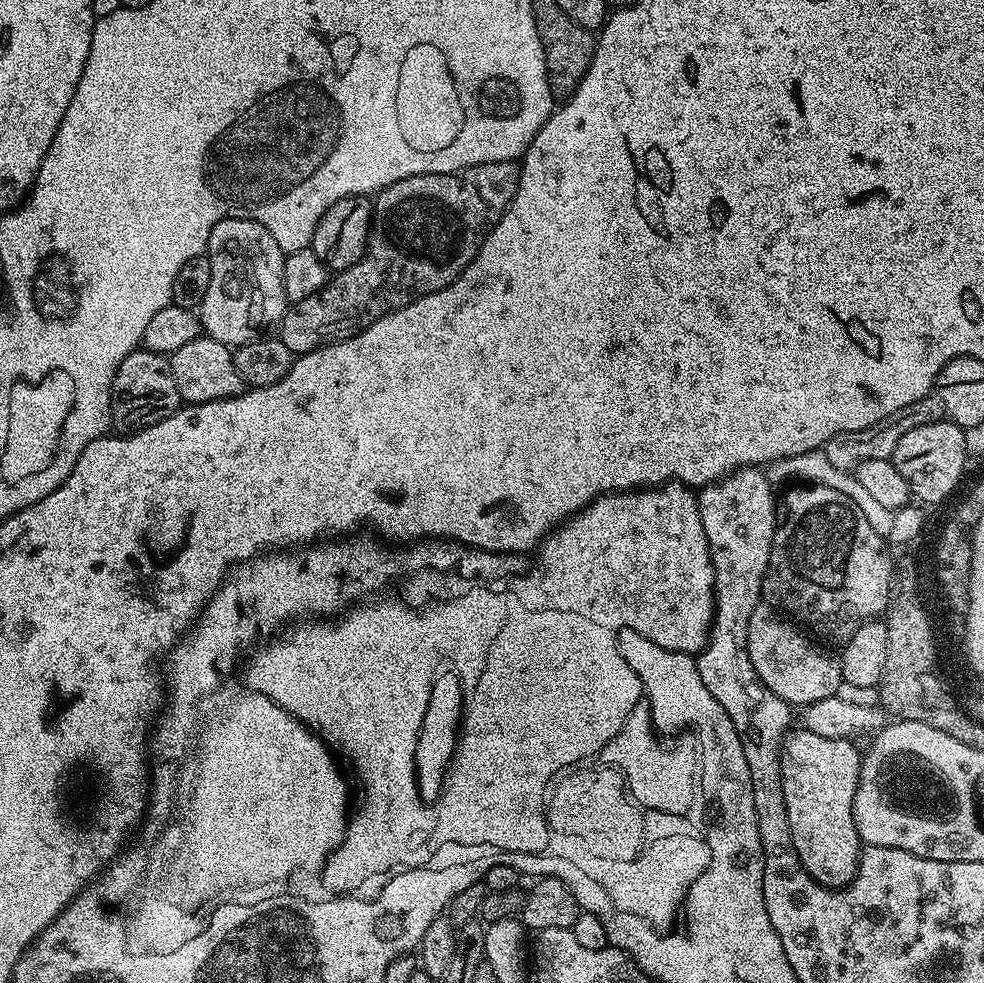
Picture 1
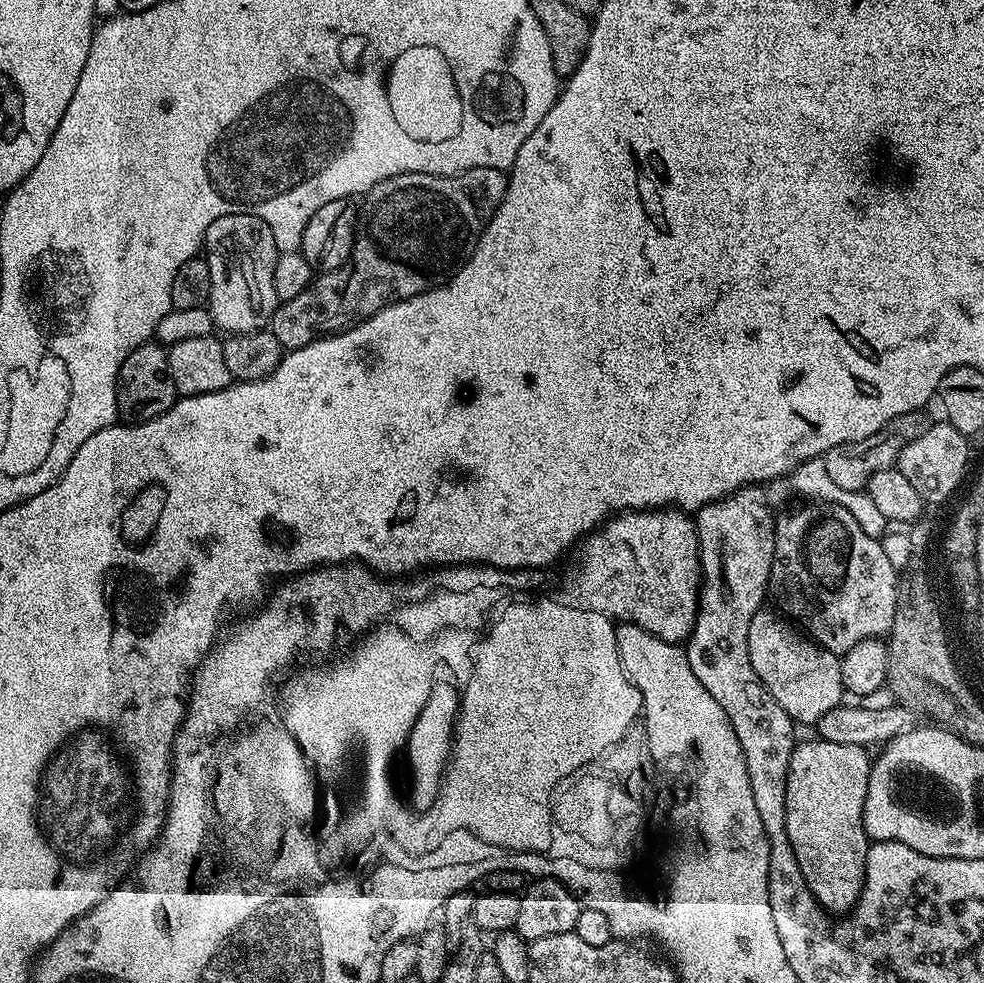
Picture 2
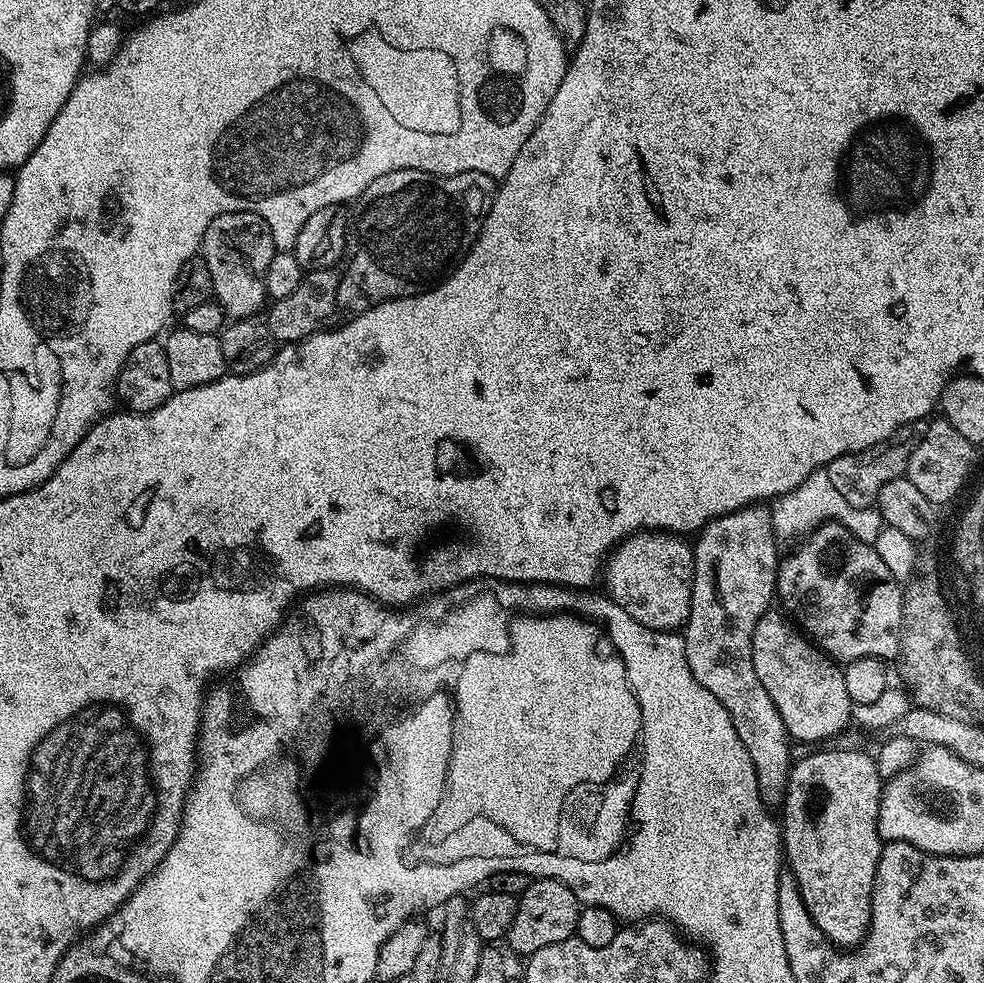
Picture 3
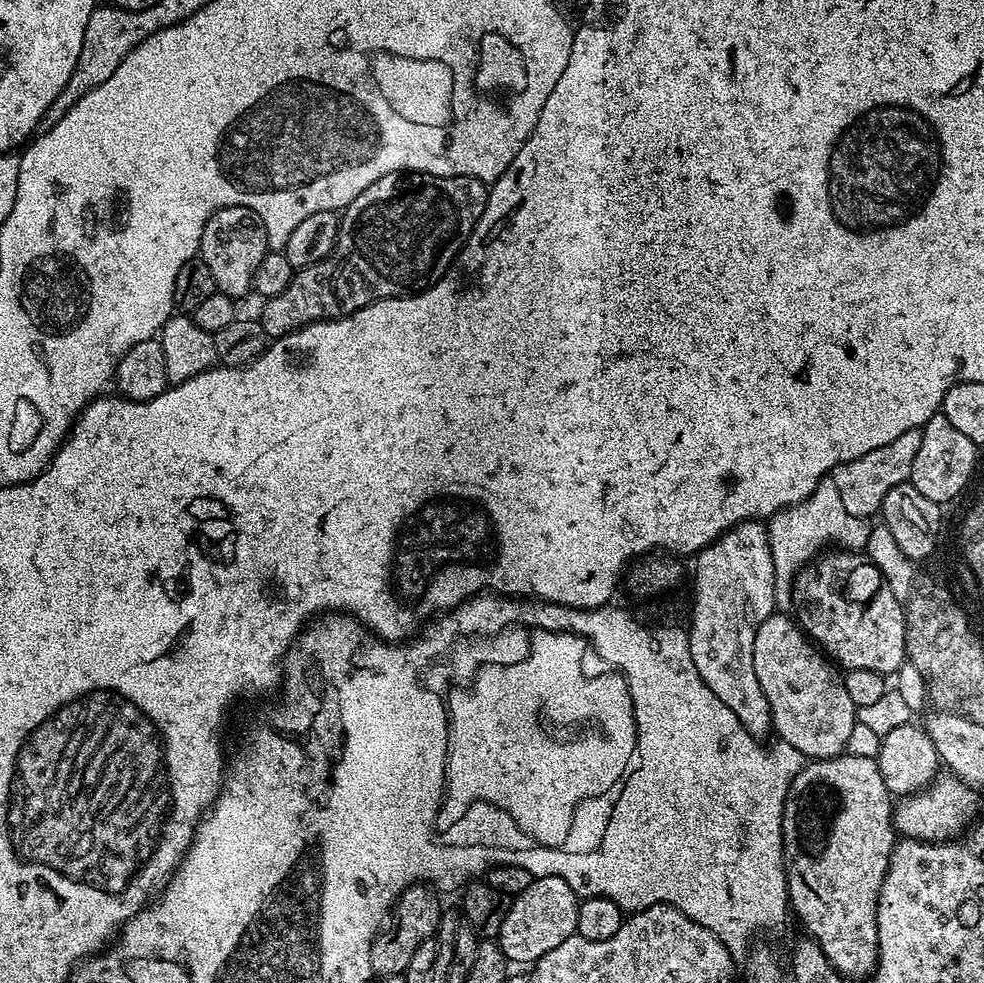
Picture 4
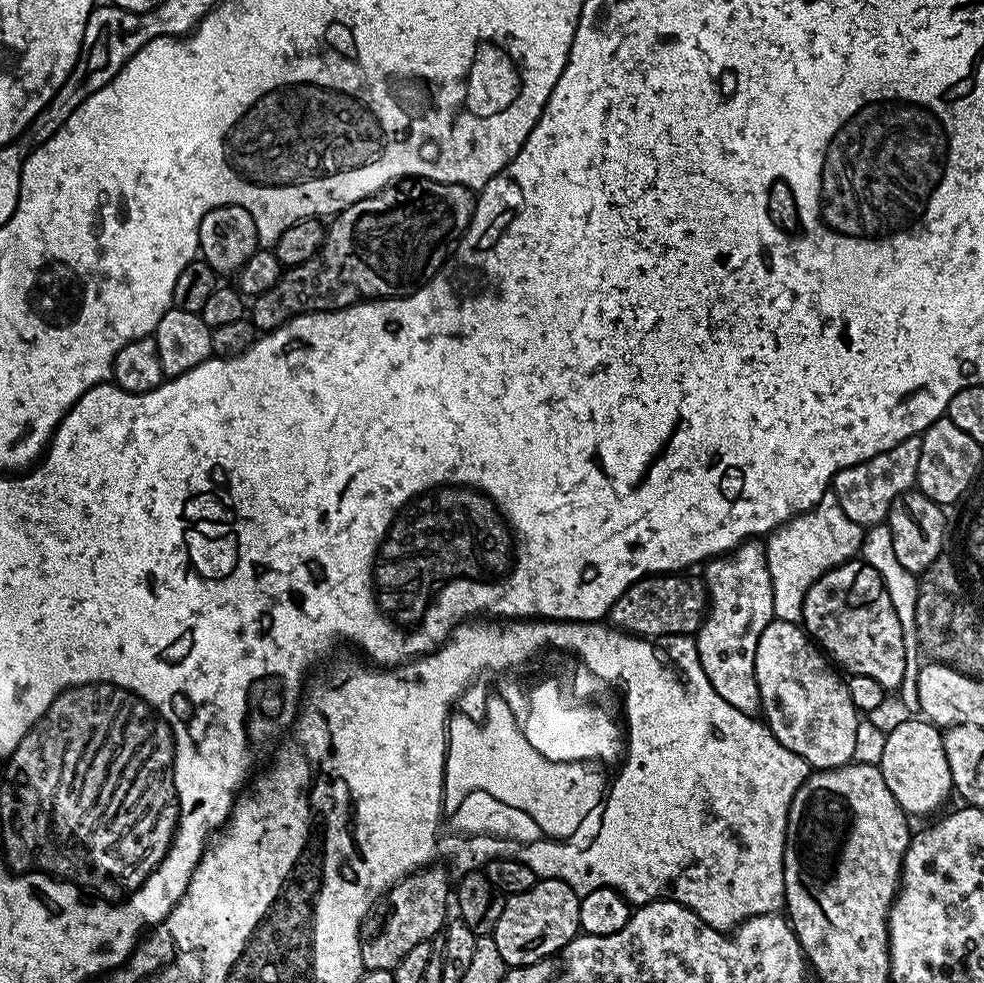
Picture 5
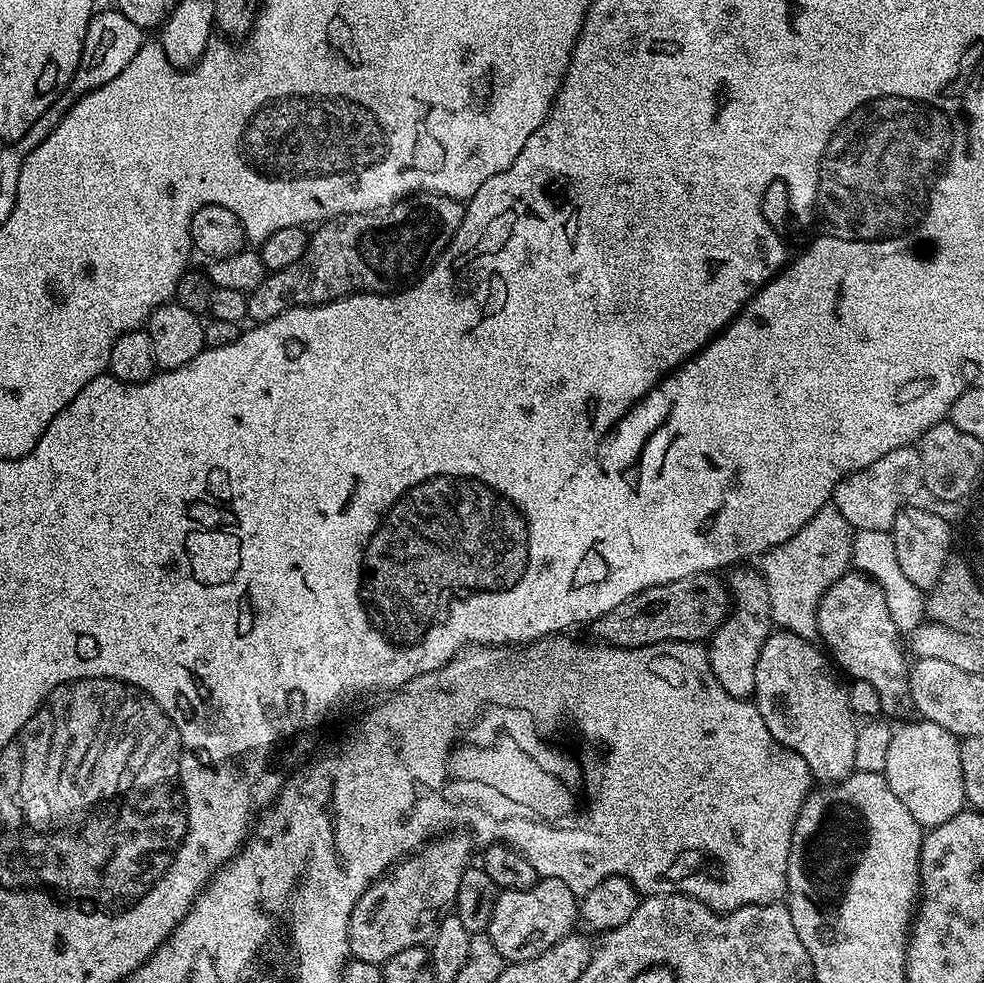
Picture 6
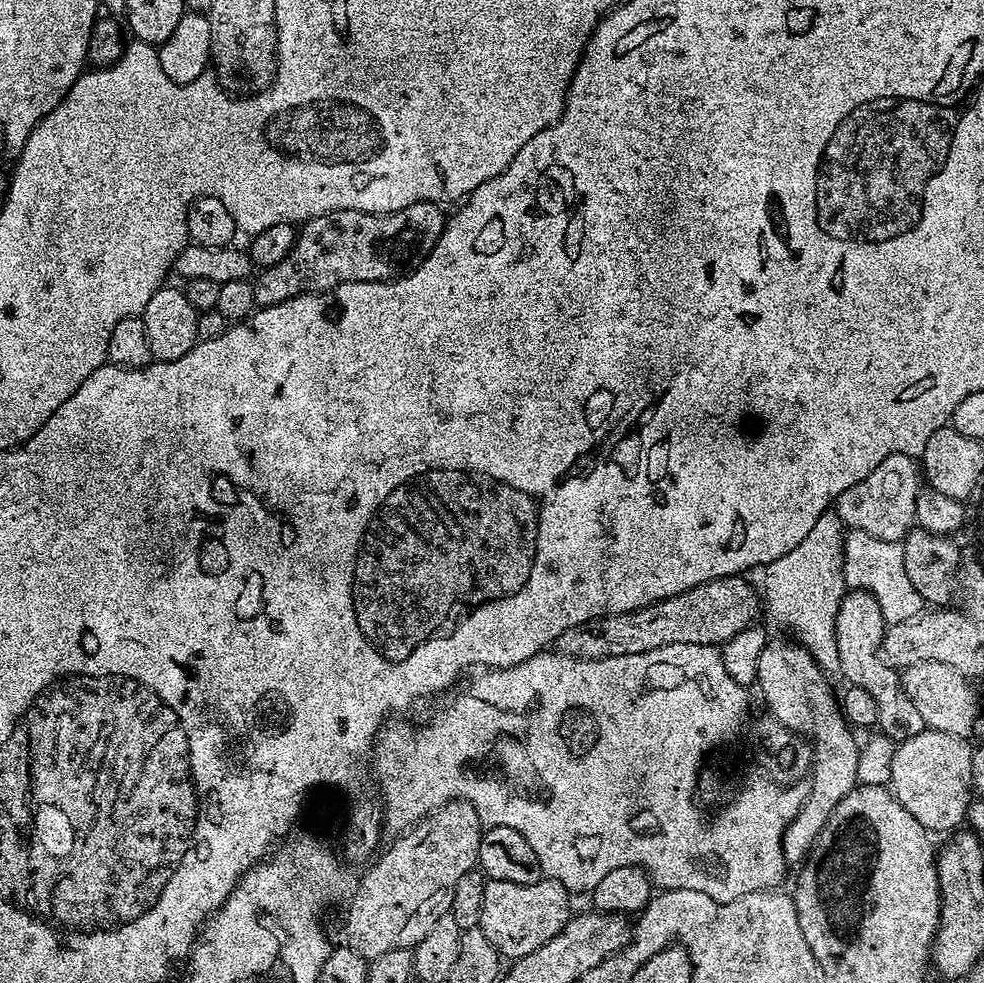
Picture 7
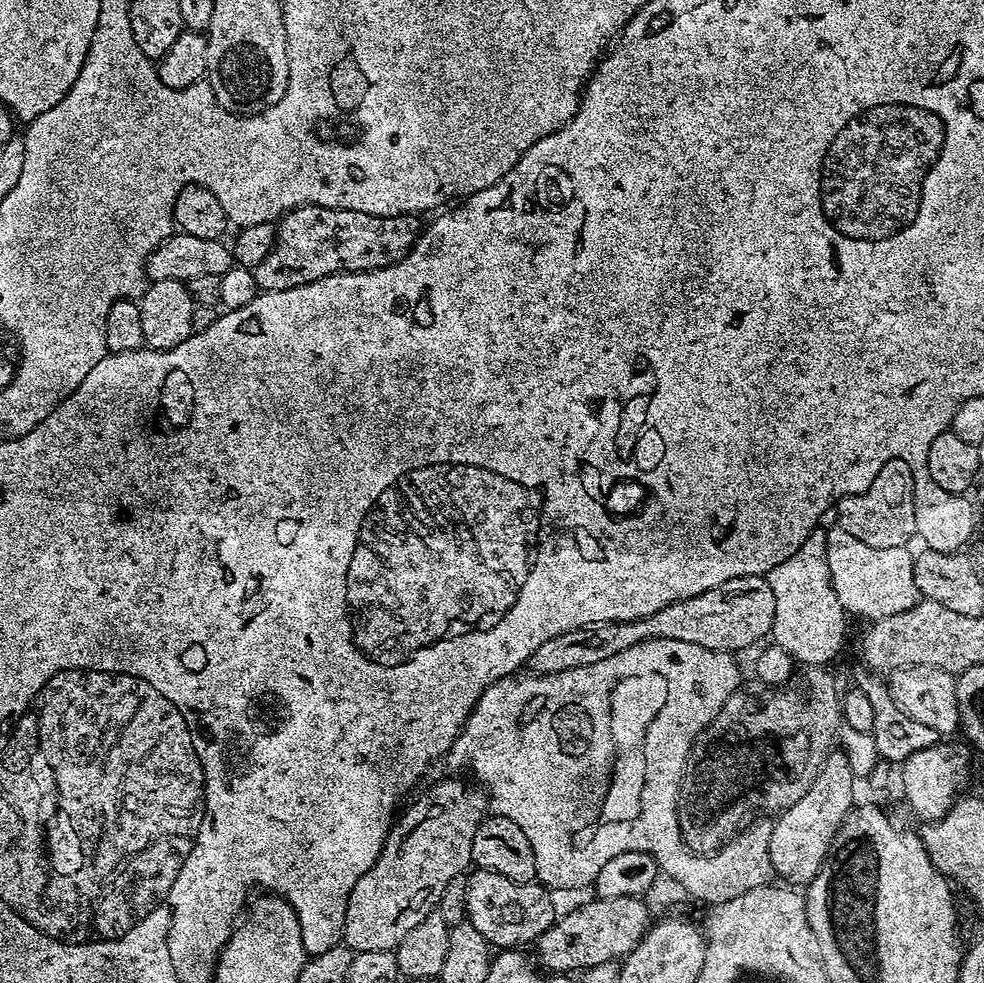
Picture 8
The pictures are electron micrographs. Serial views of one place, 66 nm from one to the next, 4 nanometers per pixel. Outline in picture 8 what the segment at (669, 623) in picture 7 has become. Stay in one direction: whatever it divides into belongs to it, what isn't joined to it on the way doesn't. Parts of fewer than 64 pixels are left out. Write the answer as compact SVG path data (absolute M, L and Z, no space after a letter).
M764 576L730 578L730 582L722 582L702 594L694 594L694 598L670 602L670 606L662 606L658 614L650 614L646 618L630 622L594 622L566 630L566 634L558 634L558 638L542 642L542 646L530 654L527 667L547 678L562 670L602 662L602 658L614 658L614 654L622 654L622 650L630 650L630 646L638 646L638 642L647 640L694 642L694 646L706 646L706 650L737 654L743 648L758 643L763 636L767 637L773 622L774 590L770 590L768 579Z

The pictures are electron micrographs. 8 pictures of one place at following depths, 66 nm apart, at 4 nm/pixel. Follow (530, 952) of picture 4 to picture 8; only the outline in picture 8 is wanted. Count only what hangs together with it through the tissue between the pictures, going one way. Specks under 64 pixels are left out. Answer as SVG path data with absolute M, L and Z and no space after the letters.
M476 868L468 876L466 918L493 949L520 950L539 940L543 932L556 923L558 911L552 905L552 896L553 893L539 882L523 884L502 878L502 874Z

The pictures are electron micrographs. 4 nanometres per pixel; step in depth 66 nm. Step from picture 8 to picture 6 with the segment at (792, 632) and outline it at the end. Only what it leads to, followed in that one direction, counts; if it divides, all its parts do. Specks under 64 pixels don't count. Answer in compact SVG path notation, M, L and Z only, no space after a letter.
M826 506L794 534L785 544L770 549L762 557L762 575L772 607L772 623L777 629L798 634L804 640L815 641L816 615L818 606L826 594L826 590L852 564L852 538L854 529L842 518L842 514L834 506Z

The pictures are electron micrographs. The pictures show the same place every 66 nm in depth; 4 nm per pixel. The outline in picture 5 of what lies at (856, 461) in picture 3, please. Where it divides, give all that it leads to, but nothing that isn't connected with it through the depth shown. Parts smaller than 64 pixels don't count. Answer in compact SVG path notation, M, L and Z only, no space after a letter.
M911 436L906 438L906 442L898 442L898 446L839 472L832 480L831 491L836 493L842 510L846 510L846 518L861 526L885 523L894 498L915 485L918 458L922 458L922 442L920 436Z

